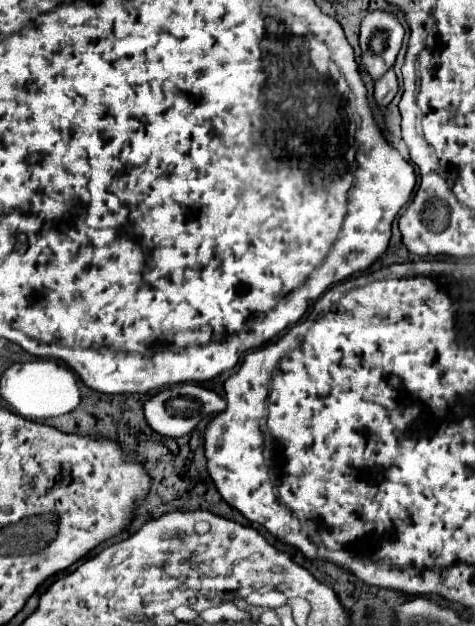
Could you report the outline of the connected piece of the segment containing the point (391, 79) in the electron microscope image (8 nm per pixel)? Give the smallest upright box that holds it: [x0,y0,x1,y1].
[375,68,399,106]

